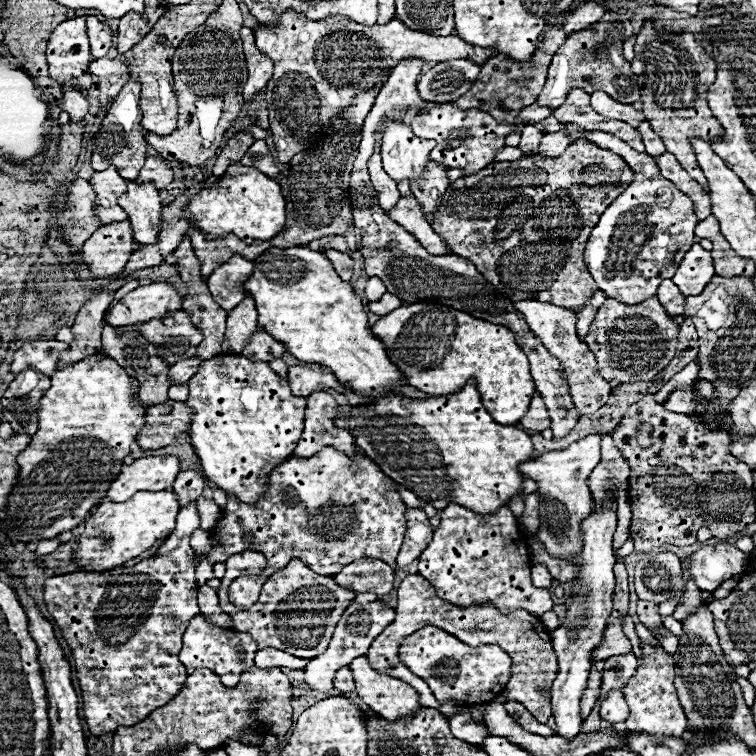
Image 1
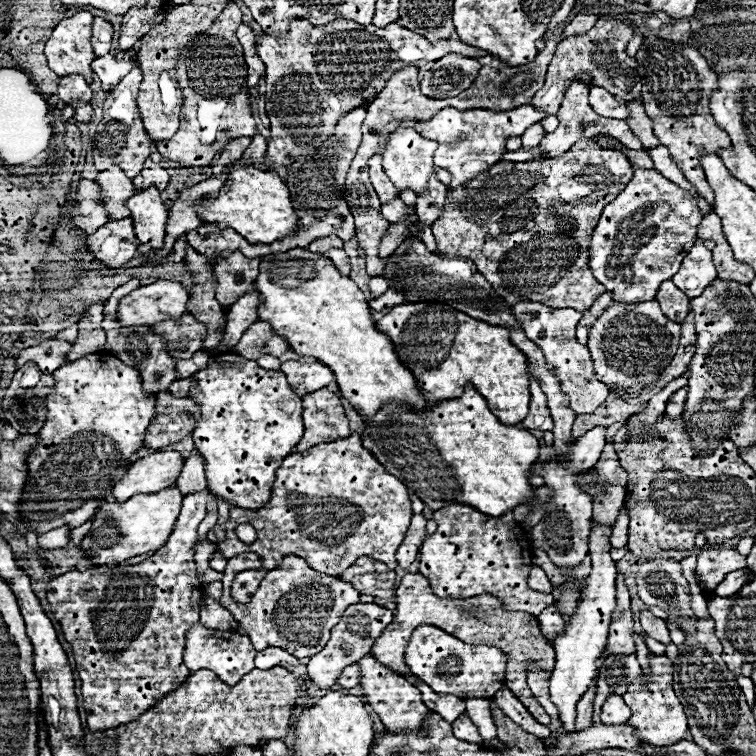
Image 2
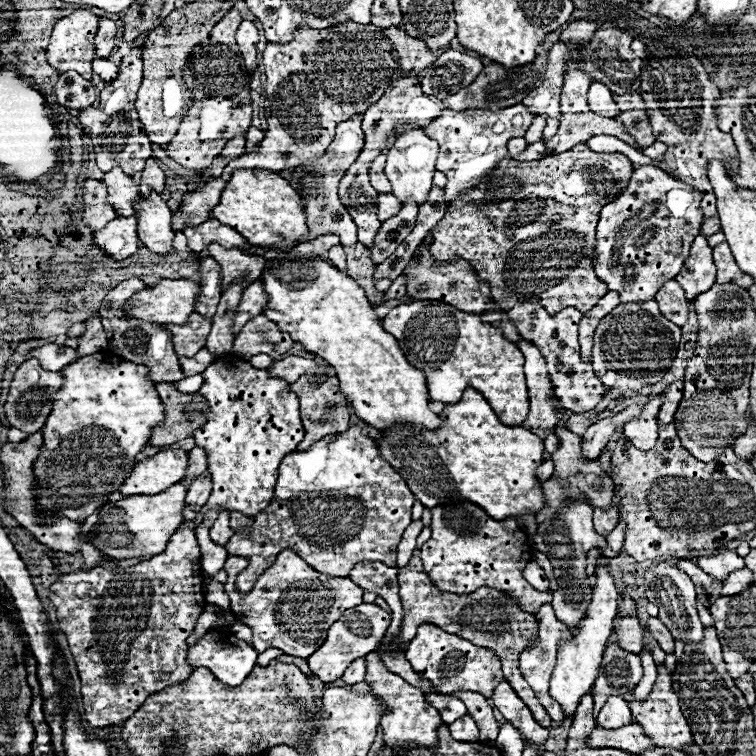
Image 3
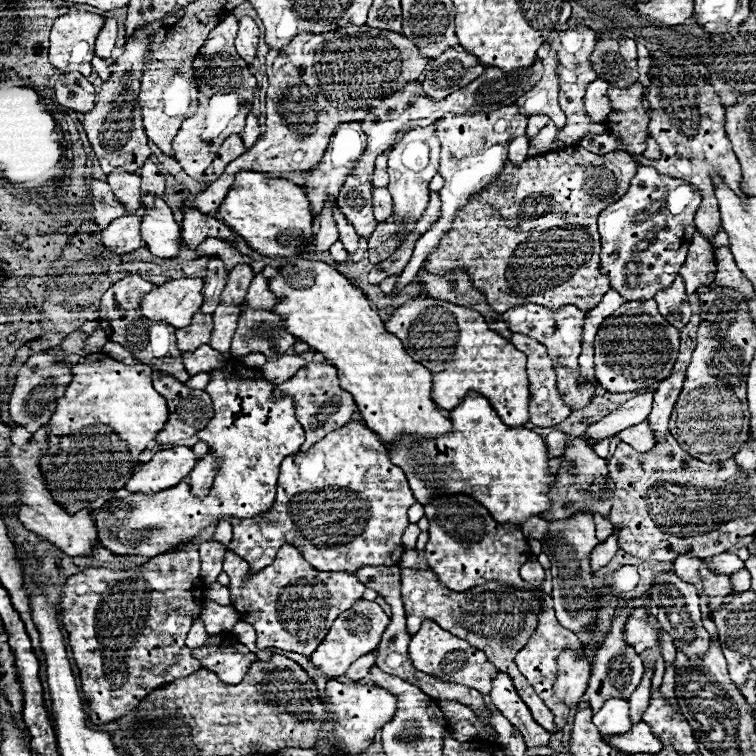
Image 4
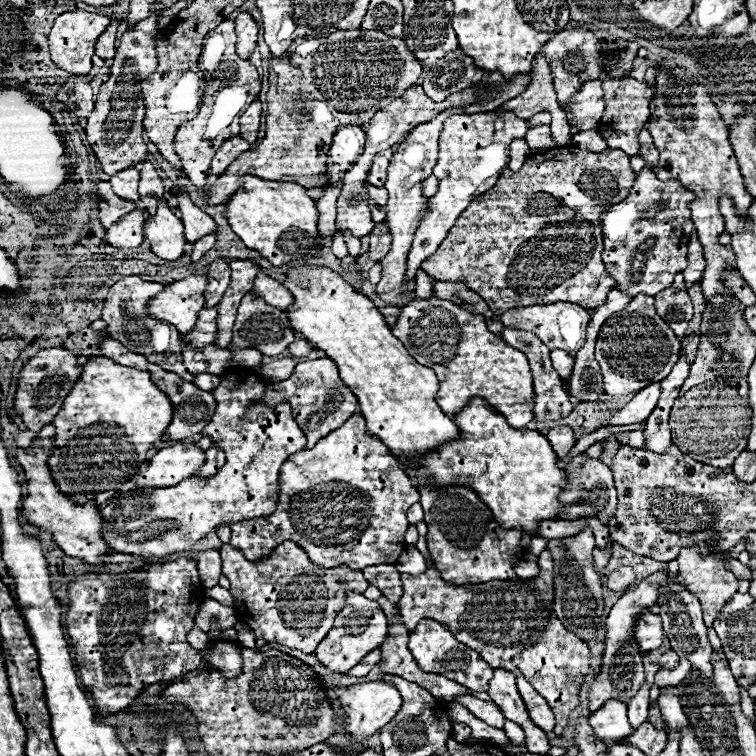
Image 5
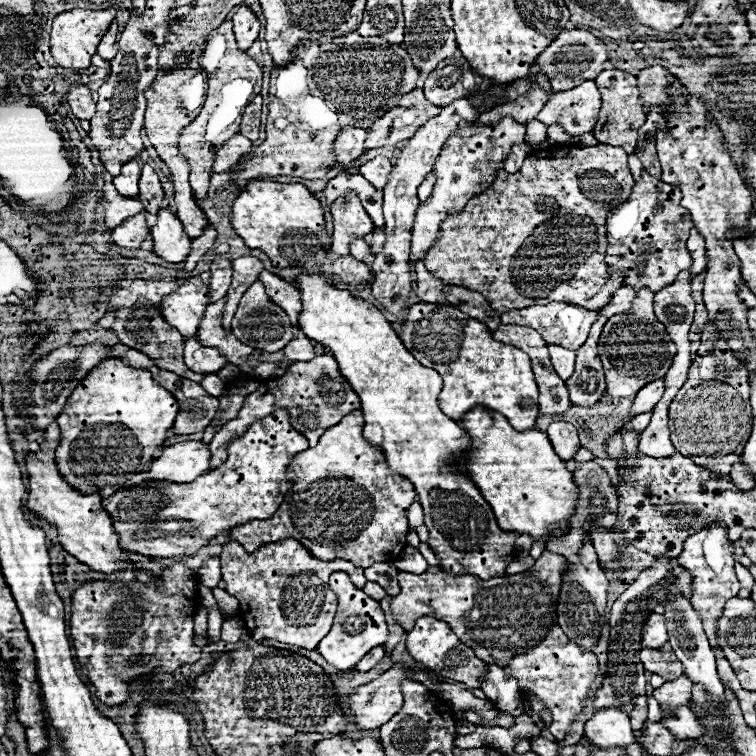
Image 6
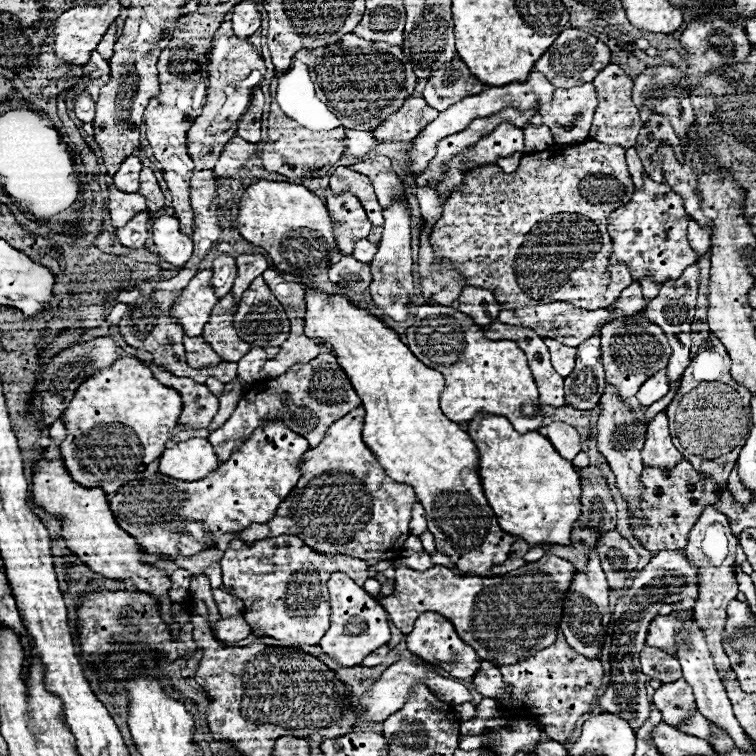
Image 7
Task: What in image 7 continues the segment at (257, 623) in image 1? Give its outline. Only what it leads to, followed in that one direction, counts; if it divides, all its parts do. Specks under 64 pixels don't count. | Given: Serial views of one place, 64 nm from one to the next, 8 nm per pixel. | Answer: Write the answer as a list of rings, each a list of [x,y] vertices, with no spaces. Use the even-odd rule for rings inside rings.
[[[278,536],[268,540],[258,540],[254,546],[246,546],[240,540],[232,540],[222,560],[222,580],[230,594],[238,596],[244,602],[244,612],[250,616],[268,616],[270,632],[254,634],[254,636],[270,636],[276,640],[294,640],[302,644],[316,646],[320,638],[330,628],[330,594],[326,582],[332,572],[344,572],[356,584],[364,584],[368,580],[368,564],[358,558],[334,556],[326,558],[318,552],[312,552],[300,538],[296,536]],[[274,574],[274,586],[270,584]],[[262,584],[262,588],[260,588]]]

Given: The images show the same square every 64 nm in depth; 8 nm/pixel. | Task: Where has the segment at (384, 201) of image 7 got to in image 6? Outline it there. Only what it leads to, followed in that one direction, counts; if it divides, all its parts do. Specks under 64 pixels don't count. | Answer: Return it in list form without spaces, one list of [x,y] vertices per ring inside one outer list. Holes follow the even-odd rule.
[[[376,156],[374,160],[368,160],[366,164],[362,164],[362,168],[360,168],[362,176],[364,176],[374,188],[381,192],[384,191],[384,184],[386,184],[386,180],[388,180],[390,170],[392,170],[392,164],[390,164],[390,160],[384,158],[384,156]]]

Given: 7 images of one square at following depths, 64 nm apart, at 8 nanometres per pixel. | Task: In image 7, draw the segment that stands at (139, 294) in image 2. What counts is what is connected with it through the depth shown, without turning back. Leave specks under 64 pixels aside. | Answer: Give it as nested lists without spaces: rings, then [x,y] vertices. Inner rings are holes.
[[[210,270],[198,272],[172,304],[170,316],[182,326],[186,336],[202,334],[202,328],[210,318],[210,310],[218,302],[210,278],[212,278]]]

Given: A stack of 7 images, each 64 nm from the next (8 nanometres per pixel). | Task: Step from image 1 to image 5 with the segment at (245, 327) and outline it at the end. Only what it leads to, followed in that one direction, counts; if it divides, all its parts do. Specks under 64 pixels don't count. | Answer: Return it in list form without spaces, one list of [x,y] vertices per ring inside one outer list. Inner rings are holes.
[[[258,272],[252,292],[254,292],[258,298],[262,298],[266,304],[270,304],[270,306],[288,308],[288,306],[292,304],[292,294],[290,294],[278,280],[272,280],[272,278],[266,276],[264,272]]]

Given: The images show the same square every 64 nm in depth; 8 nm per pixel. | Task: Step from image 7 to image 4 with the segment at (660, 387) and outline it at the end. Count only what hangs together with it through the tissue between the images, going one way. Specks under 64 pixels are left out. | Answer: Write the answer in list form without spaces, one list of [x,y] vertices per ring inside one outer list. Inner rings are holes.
[[[646,392],[646,394],[640,394],[632,400],[628,400],[626,404],[622,404],[618,410],[614,410],[612,414],[604,416],[600,422],[592,424],[584,438],[588,442],[590,448],[594,448],[598,442],[602,442],[604,438],[612,438],[614,434],[622,432],[624,428],[628,426],[634,426],[634,424],[640,424],[642,420],[648,418],[650,410],[652,410],[652,400],[654,400],[654,392]]]

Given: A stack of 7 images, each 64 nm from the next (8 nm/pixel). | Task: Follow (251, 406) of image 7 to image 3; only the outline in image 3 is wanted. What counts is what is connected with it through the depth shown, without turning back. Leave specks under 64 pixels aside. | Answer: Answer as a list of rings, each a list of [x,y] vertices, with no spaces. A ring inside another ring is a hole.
[[[330,370],[328,380],[322,382],[322,384],[318,384],[318,386],[310,384],[306,378],[300,378],[298,382],[290,384],[290,388],[300,398],[300,418],[304,422],[304,430],[306,430],[306,436],[300,442],[300,450],[308,450],[314,442],[318,442],[318,440],[322,440],[326,436],[334,436],[334,434],[346,432],[350,428],[348,400],[338,390],[338,378],[336,378],[334,370]],[[204,472],[202,478],[194,480],[188,488],[188,494],[186,494],[186,508],[184,508],[184,522],[182,526],[176,530],[176,534],[170,538],[168,546],[164,552],[152,556],[150,560],[146,562],[140,562],[136,566],[130,566],[130,568],[102,568],[102,566],[96,566],[92,570],[76,570],[76,572],[70,572],[70,574],[64,574],[60,576],[52,586],[50,586],[50,600],[56,608],[56,618],[60,622],[60,628],[62,632],[66,634],[68,638],[68,644],[70,644],[70,650],[72,650],[72,656],[76,660],[76,666],[78,666],[78,674],[80,674],[80,680],[82,680],[82,698],[84,698],[84,716],[86,716],[86,722],[92,726],[92,728],[106,728],[106,726],[116,726],[116,724],[122,724],[126,722],[144,702],[148,696],[172,686],[172,684],[178,684],[182,680],[186,680],[190,674],[192,674],[192,668],[188,668],[186,664],[186,638],[192,634],[194,626],[196,626],[196,620],[200,616],[200,612],[204,610],[204,580],[202,580],[202,574],[200,574],[200,548],[198,548],[198,542],[196,542],[196,534],[194,534],[194,520],[196,520],[196,514],[202,510],[202,506],[206,504],[208,496],[210,496],[210,488],[212,488],[212,482],[210,482],[210,476],[208,472]]]

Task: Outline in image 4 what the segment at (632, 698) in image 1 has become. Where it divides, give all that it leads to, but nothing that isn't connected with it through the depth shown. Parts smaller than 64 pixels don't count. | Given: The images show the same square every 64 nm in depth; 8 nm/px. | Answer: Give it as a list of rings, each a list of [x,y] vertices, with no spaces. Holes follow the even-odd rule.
[[[660,690],[652,692],[650,704],[646,712],[642,714],[642,722],[650,726],[650,732],[660,738],[664,746],[674,746],[680,754],[694,754],[696,752],[696,740],[692,734],[690,724],[684,720],[684,716],[672,706]]]

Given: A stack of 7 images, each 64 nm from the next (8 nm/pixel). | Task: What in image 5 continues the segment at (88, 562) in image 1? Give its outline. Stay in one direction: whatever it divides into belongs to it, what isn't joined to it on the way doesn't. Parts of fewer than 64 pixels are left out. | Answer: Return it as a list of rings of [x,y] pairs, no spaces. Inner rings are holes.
[[[230,366],[228,372],[222,372],[218,378],[220,378],[220,384],[212,390],[216,398],[216,412],[210,424],[200,434],[210,436],[212,442],[216,442],[218,448],[224,450],[226,464],[218,470],[216,476],[208,478],[206,482],[198,478],[188,478],[184,480],[184,484],[176,484],[176,488],[130,490],[126,494],[116,494],[112,500],[108,500],[108,504],[100,508],[100,516],[104,522],[102,536],[106,538],[108,546],[114,552],[138,554],[146,558],[164,558],[174,552],[190,550],[192,544],[204,538],[210,530],[216,530],[220,524],[232,524],[236,520],[252,520],[274,512],[278,504],[280,466],[290,454],[304,448],[306,436],[296,424],[290,404],[282,402],[272,408],[268,408],[266,404],[252,404],[254,400],[260,400],[266,390],[266,384],[260,382],[260,376],[256,376],[254,370]]]

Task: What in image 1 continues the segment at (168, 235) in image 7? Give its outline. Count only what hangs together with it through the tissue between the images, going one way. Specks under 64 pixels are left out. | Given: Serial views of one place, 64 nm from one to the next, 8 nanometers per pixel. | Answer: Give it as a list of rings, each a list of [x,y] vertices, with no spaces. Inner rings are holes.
[[[128,182],[128,190],[118,198],[118,204],[128,214],[134,240],[138,244],[154,244],[158,238],[158,224],[162,212],[162,204],[154,184]]]

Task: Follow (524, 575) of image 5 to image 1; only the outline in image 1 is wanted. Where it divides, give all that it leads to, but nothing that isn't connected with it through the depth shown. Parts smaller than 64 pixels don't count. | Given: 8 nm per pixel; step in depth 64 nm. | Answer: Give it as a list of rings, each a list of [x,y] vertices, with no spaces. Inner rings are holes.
[[[534,564],[532,566],[532,582],[538,588],[550,588],[552,576],[550,576],[550,572],[548,572],[548,568],[544,564]]]

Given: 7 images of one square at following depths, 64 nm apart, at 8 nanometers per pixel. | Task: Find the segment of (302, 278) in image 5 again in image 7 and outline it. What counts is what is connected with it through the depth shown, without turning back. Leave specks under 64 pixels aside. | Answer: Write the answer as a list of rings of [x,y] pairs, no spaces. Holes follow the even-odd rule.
[[[308,288],[308,292],[306,292],[304,332],[306,332],[306,336],[310,336],[310,338],[320,338],[322,342],[328,342],[328,344],[332,346],[332,350],[334,350],[334,354],[336,354],[336,358],[338,358],[338,364],[342,366],[342,370],[344,370],[346,376],[350,378],[354,390],[356,390],[358,396],[362,398],[362,406],[364,406],[364,410],[366,410],[364,432],[362,432],[364,442],[366,442],[368,448],[378,456],[378,462],[382,464],[382,468],[388,472],[390,478],[394,478],[394,480],[400,482],[400,484],[410,484],[410,486],[414,488],[414,492],[416,492],[416,496],[418,496],[418,502],[424,506],[424,510],[426,510],[426,514],[428,514],[428,516],[426,516],[426,520],[428,520],[428,530],[430,530],[432,536],[434,536],[436,552],[442,552],[442,554],[450,556],[450,560],[454,562],[456,570],[462,572],[462,574],[472,572],[472,574],[476,574],[476,576],[492,576],[492,568],[504,564],[504,562],[510,558],[512,544],[514,544],[516,538],[514,538],[512,534],[506,534],[506,532],[498,526],[496,516],[494,516],[490,504],[488,504],[486,498],[484,498],[482,484],[480,484],[480,480],[478,480],[478,452],[476,452],[476,446],[474,446],[472,438],[470,438],[468,432],[464,432],[456,422],[448,420],[448,418],[442,414],[442,410],[440,410],[438,400],[440,400],[440,392],[444,390],[444,376],[442,376],[440,372],[436,372],[436,370],[432,370],[432,368],[428,368],[428,366],[424,366],[424,364],[420,364],[420,360],[416,360],[416,356],[412,356],[412,352],[408,350],[408,346],[398,338],[398,334],[396,334],[392,328],[388,328],[382,320],[378,320],[378,316],[370,314],[368,310],[362,310],[362,308],[354,306],[344,294],[326,294],[326,292],[318,290],[318,288]]]

